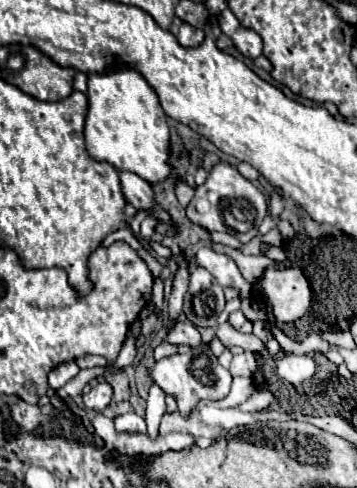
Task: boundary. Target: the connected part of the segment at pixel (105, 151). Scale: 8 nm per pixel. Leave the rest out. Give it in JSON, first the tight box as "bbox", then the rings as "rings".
{"bbox":[84,66,172,184],"rings":[[[118,66],[114,72],[108,74],[90,74],[88,76],[88,116],[84,126],[86,150],[98,162],[108,162],[116,170],[132,172],[144,178],[150,184],[160,184],[172,174],[172,166],[168,164],[170,156],[170,130],[166,116],[160,108],[156,92],[148,86],[148,82],[132,68]]]}

